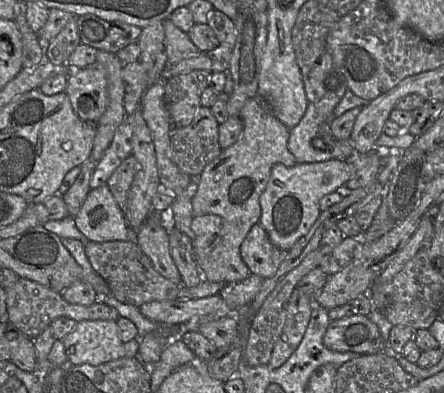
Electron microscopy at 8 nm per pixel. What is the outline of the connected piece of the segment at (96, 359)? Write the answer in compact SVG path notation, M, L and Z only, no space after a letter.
M84 320L62 340L69 364L97 366L125 356L116 320Z

